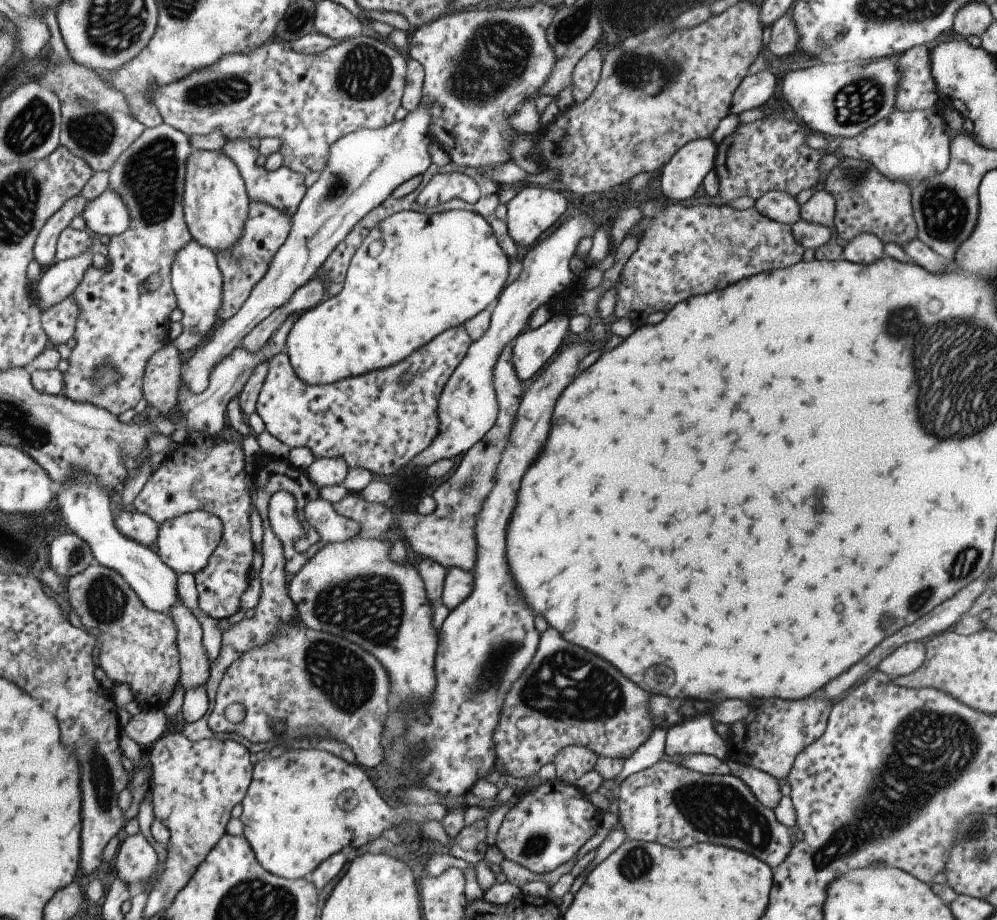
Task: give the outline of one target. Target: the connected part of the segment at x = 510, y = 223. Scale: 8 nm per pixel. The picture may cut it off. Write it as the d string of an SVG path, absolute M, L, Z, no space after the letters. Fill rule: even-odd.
M525 184L506 203L505 224L507 236L516 245L519 244L525 249L531 248L533 242L555 224L555 220L565 212L565 208L567 208L567 200L561 193L551 190L551 188Z

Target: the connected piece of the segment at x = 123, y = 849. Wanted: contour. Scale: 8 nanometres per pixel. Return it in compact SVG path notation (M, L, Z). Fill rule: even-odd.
M143 834L124 837L117 848L116 874L127 886L145 883L158 870L159 856Z

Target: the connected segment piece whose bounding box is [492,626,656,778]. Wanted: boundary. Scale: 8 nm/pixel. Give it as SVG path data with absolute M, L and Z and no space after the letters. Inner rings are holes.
M549 626L547 630L544 630L540 634L537 650L535 651L535 654L533 654L530 663L519 675L519 678L516 678L515 682L512 682L511 688L508 690L506 697L504 698L499 724L495 727L494 733L492 734L495 743L494 753L496 754L496 768L506 770L507 774L511 774L511 776L517 778L529 778L535 776L539 768L545 763L551 763L552 758L560 748L572 744L588 748L591 752L594 752L597 757L599 755L611 758L623 757L625 760L629 757L629 754L633 754L633 752L637 750L637 747L640 744L647 740L650 733L656 727L656 725L652 724L652 719L648 716L650 712L647 710L646 704L647 692L637 688L635 684L631 684L631 682L629 682L627 678L623 678L613 666L609 666L605 660L593 656L589 650L583 650L583 648L579 648L579 646L575 646L575 644L565 642L565 640L561 638L561 634L555 632L555 630Z

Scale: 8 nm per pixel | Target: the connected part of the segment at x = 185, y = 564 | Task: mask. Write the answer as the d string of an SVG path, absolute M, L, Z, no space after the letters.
M193 511L162 522L155 548L173 570L197 574L207 566L216 549L221 547L223 533L224 524L218 515L212 515L207 511Z

